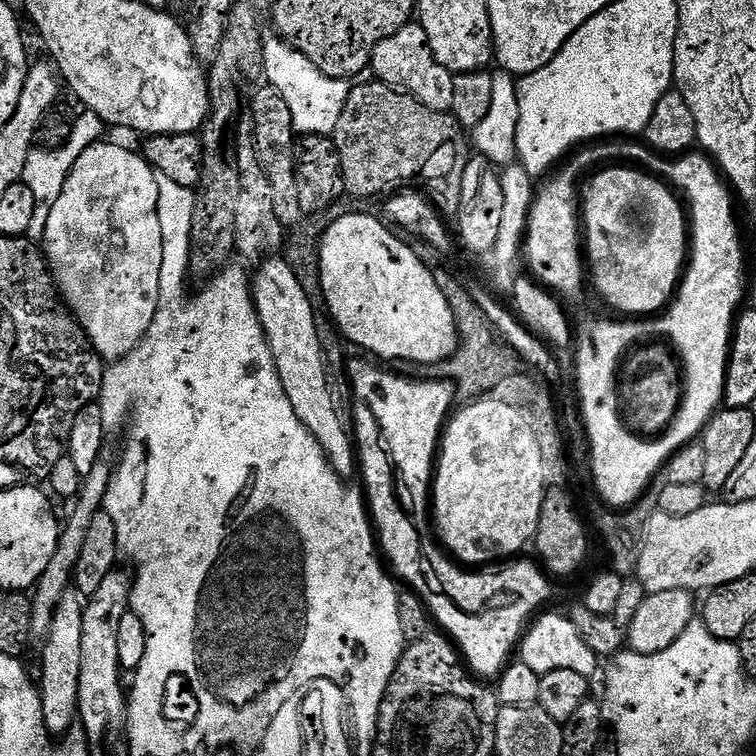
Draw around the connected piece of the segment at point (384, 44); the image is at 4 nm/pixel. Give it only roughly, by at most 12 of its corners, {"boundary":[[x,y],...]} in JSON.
{"boundary":[[409,22],[372,51],[381,85],[448,112],[453,74]]}

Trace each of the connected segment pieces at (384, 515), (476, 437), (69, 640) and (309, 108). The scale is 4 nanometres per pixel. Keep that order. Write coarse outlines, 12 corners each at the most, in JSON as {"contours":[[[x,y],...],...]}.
{"contours":[[[361,398],[350,412],[362,492],[387,567],[422,598],[422,572],[412,519],[396,494],[384,431]],[[517,405],[447,421],[434,528],[464,564],[535,541],[549,469]],[[64,592],[42,650],[49,735],[75,725],[84,602]],[[264,37],[263,79],[300,134],[332,134],[350,84]]]}

